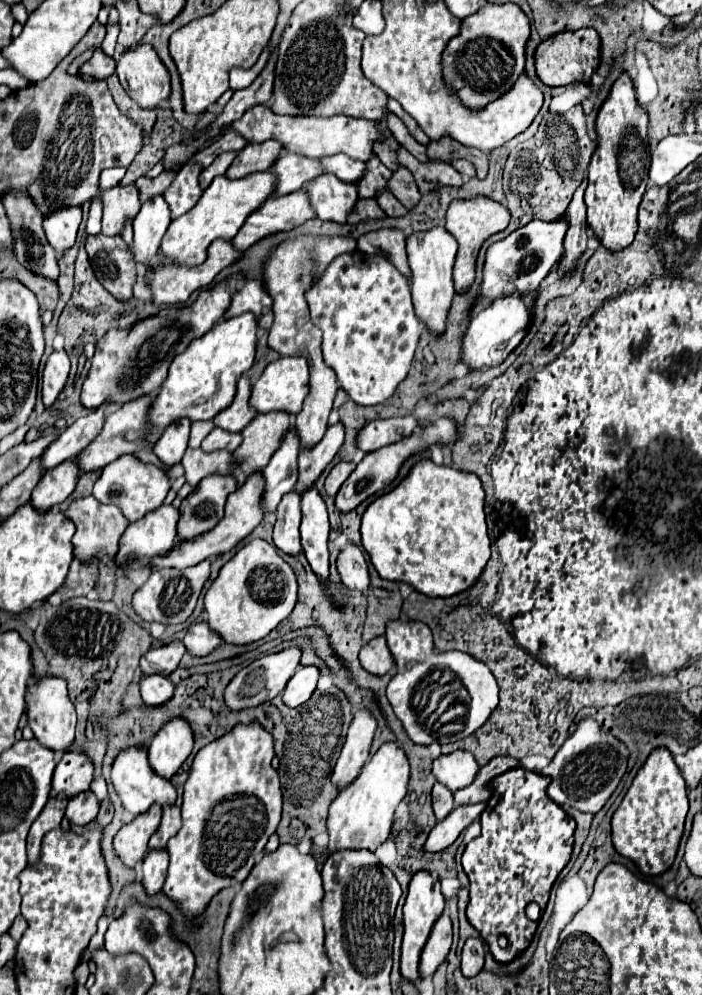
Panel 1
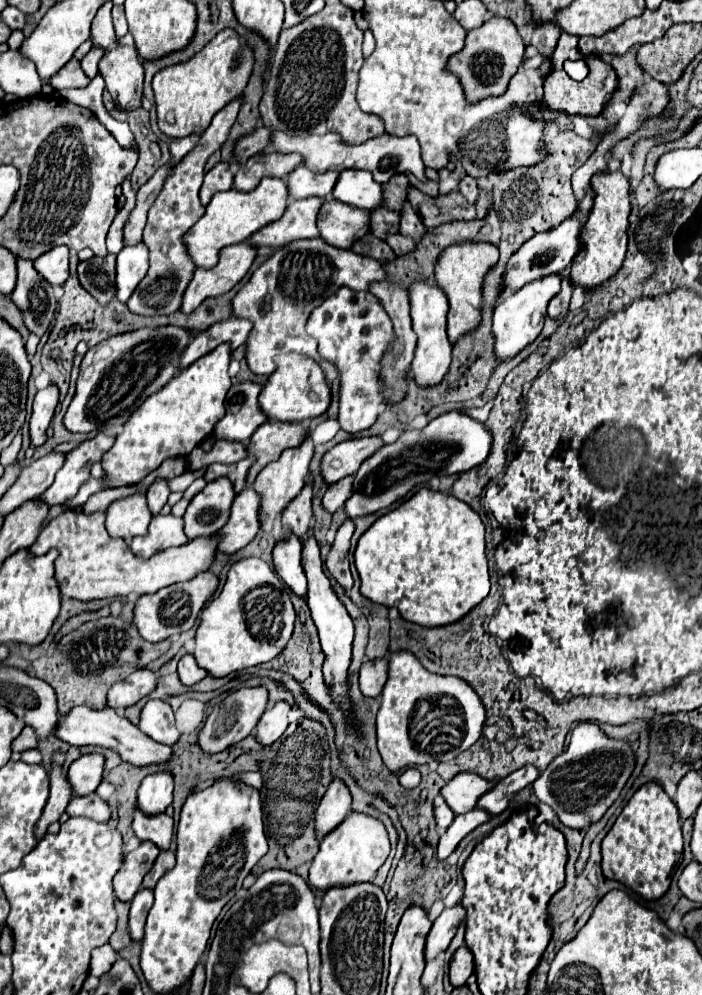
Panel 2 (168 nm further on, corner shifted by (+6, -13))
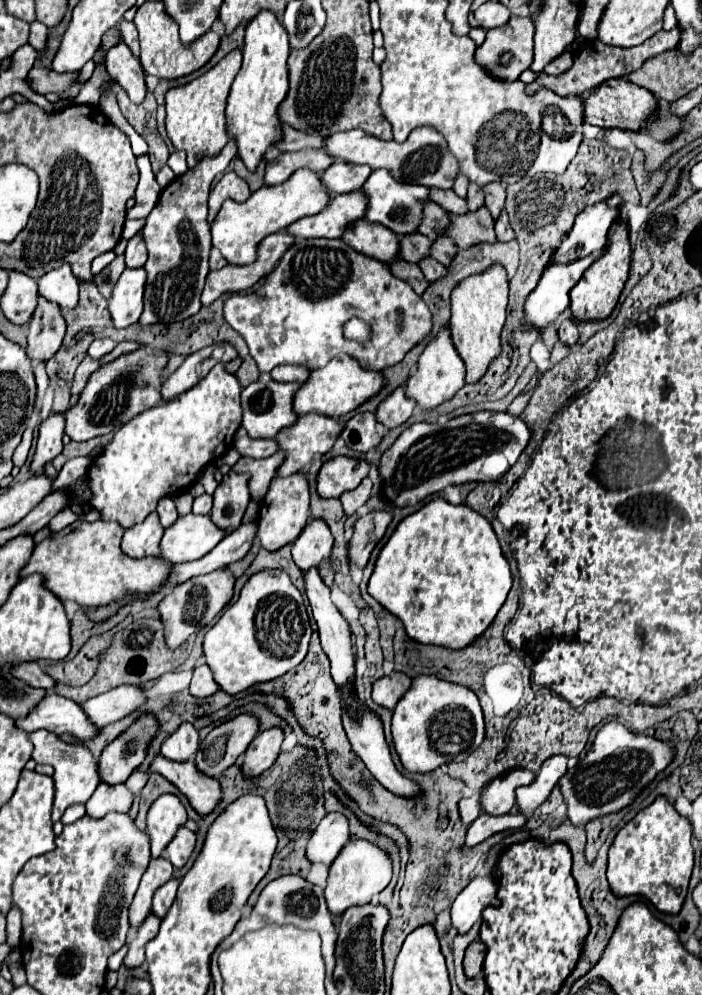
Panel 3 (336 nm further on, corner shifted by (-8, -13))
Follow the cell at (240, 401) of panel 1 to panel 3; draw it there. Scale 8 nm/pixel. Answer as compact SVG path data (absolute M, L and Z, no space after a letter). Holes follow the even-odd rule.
M268 376L242 388L242 410L244 410L242 428L250 434L250 438L276 438L278 430L294 424L298 416L294 414L290 404L298 388L300 388L300 382L276 382Z

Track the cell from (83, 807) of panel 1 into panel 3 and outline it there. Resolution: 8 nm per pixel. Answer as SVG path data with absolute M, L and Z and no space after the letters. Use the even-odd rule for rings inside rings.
M98 784L92 798L86 802L86 814L92 818L102 818L110 812L126 814L132 806L132 792L124 784Z

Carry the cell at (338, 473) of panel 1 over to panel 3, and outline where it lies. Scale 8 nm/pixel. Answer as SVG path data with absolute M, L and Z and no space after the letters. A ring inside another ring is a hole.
M364 478L358 488L348 490L348 492L344 492L344 494L340 496L340 502L342 502L342 506L344 506L346 516L352 516L352 514L370 498L370 490L372 490L372 480L370 480L370 478Z

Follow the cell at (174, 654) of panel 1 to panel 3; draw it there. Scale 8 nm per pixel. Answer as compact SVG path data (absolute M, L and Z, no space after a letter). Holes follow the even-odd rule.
M124 684L116 686L106 694L94 696L82 704L86 712L90 714L90 720L94 724L112 724L116 720L122 720L124 716L136 712L146 702L146 692L142 686L136 684Z

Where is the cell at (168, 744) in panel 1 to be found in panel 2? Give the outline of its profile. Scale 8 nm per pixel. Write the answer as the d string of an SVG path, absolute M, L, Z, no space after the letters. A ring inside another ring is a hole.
M158 772L146 776L138 788L138 808L146 816L156 816L166 812L172 804L172 776L168 772Z

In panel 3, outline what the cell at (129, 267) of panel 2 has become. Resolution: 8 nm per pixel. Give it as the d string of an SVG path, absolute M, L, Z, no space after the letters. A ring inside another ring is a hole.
M126 268L114 286L110 298L110 314L116 328L126 328L138 322L142 314L142 296L146 284L146 268Z

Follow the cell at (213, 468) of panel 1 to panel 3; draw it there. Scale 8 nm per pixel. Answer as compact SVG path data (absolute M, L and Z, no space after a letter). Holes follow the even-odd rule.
M278 450L274 456L270 458L262 458L262 460L250 460L250 458L240 458L234 466L232 472L246 472L250 474L250 496L252 500L260 502L262 496L266 496L266 488L270 486L270 480L274 478L276 468L282 464L284 460L284 452Z

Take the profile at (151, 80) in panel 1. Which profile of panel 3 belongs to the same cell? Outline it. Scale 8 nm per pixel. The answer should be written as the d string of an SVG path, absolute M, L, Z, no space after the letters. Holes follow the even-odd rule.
M120 42L106 52L106 70L108 76L120 84L134 104L142 104L146 98L146 82L144 68L140 60L132 54L132 50Z

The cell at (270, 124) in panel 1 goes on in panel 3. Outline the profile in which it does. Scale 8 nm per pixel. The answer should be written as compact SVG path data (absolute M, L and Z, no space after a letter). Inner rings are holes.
M422 126L412 130L406 142L384 142L378 140L362 130L350 130L350 132L338 132L328 138L324 138L324 150L338 162L348 164L368 164L372 170L386 168L394 180L408 182L408 184L422 184L422 186L434 186L434 188L452 188L454 178L458 176L458 162L454 156L450 156L446 142L434 128Z

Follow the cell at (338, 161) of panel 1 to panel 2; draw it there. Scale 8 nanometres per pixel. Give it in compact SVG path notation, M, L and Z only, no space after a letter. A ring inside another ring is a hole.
M344 170L336 182L332 196L344 204L368 212L384 204L382 186L372 180L372 174L366 170Z

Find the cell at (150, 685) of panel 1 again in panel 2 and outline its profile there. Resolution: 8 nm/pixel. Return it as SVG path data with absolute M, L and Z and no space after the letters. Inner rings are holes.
M150 700L144 706L138 728L158 744L166 744L166 746L176 744L180 738L180 732L174 724L174 712L170 704L162 700Z

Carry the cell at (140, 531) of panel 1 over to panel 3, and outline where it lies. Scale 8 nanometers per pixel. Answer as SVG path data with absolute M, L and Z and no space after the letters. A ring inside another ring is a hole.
M180 516L170 528L164 530L160 542L162 558L174 564L198 560L208 554L224 536L226 532L222 528L216 528L210 516Z

